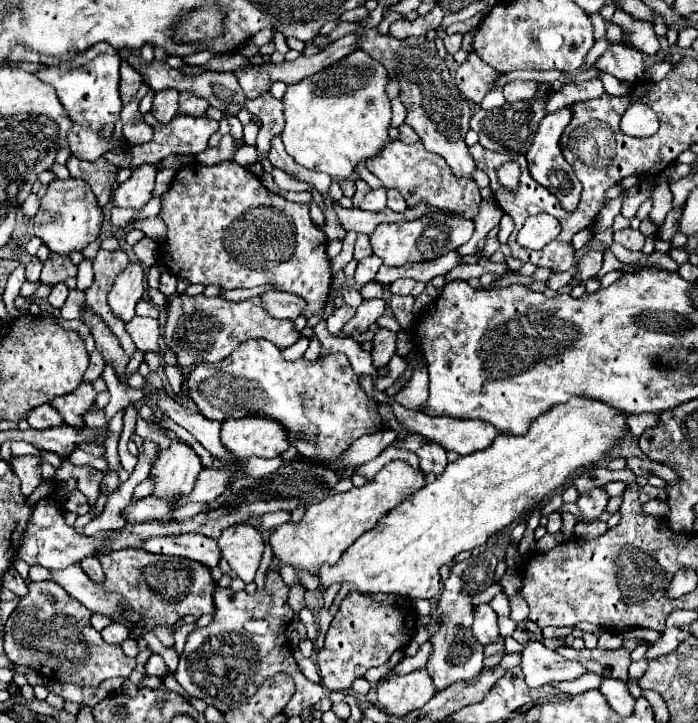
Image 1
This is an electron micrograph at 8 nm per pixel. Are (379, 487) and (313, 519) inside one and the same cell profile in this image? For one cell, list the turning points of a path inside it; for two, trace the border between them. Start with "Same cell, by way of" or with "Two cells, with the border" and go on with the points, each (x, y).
Same cell, by way of (354, 514)

